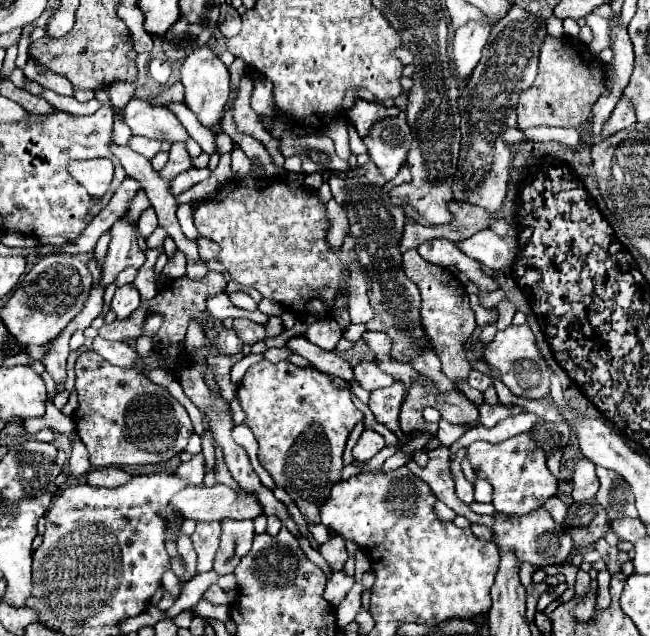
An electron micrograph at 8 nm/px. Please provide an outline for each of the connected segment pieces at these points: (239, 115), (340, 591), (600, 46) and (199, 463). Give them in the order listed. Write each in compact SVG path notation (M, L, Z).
M242 76L240 78L240 92L238 92L238 98L234 102L234 114L232 114L234 116L234 126L240 134L248 134L248 136L260 140L266 146L266 150L272 154L274 164L282 168L284 158L278 152L278 140L272 138L264 130L264 126L260 122L260 116L250 108L250 96L252 96L252 78Z
M334 572L326 584L322 598L328 600L332 606L338 606L342 602L342 598L346 596L346 592L352 588L352 584L354 584L354 578L344 576L342 572Z
M588 14L586 24L590 26L590 30L594 34L594 40L588 48L592 54L600 54L604 48L608 48L608 20L604 20L596 14Z
M202 452L200 454L194 454L192 460L182 462L178 466L176 474L188 478L190 484L202 484L202 480L204 480L204 456L202 456Z

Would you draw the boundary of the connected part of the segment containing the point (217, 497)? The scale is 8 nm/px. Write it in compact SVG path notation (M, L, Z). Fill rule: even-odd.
M216 484L212 488L196 488L188 486L180 494L174 496L172 506L184 516L192 520L252 520L264 512L260 500L254 492L246 492L244 488L230 488L224 484Z

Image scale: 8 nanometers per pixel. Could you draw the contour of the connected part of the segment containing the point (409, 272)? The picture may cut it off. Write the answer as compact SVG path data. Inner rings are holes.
M408 250L402 256L402 270L420 290L420 296L422 296L422 304L420 304L422 328L424 328L434 352L438 352L438 358L442 362L442 372L454 384L458 384L460 380L468 380L472 366L466 360L464 346L466 346L468 338L472 336L476 322L474 322L474 312L470 308L464 284L448 268L440 268L438 264L428 264L416 250Z

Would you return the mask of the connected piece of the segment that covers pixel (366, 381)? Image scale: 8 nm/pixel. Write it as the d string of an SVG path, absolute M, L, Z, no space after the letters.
M370 360L370 362L360 362L356 368L354 368L354 378L356 382L372 392L372 390L378 390L378 388L386 388L390 386L394 380L392 376L384 374L380 368L378 368L378 362L376 360Z

